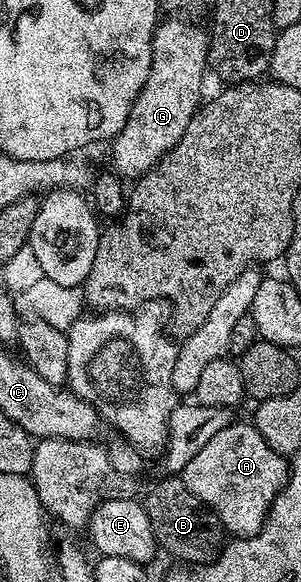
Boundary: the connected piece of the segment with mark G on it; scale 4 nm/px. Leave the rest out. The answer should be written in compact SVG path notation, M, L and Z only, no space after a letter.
M167 17L155 28L151 42L151 72L135 98L121 133L111 143L112 168L120 178L131 181L155 167L181 139L201 106L203 74L209 71L209 35L195 23L198 22L183 17Z

